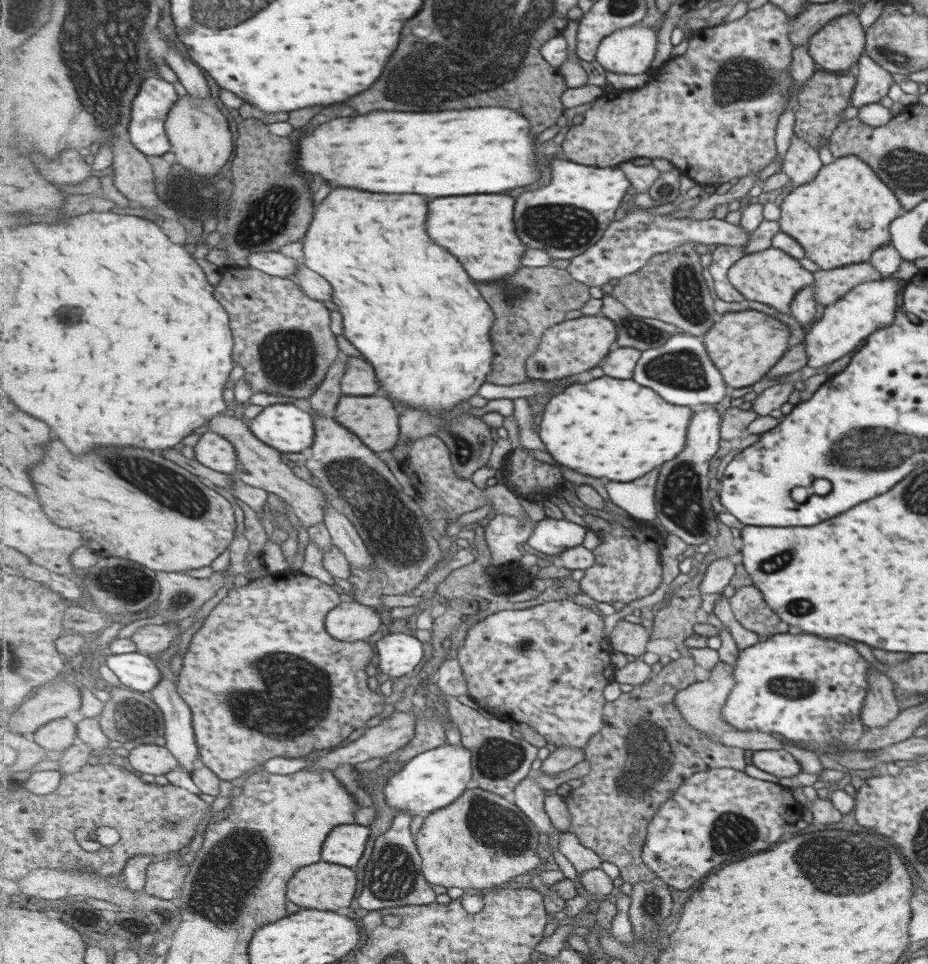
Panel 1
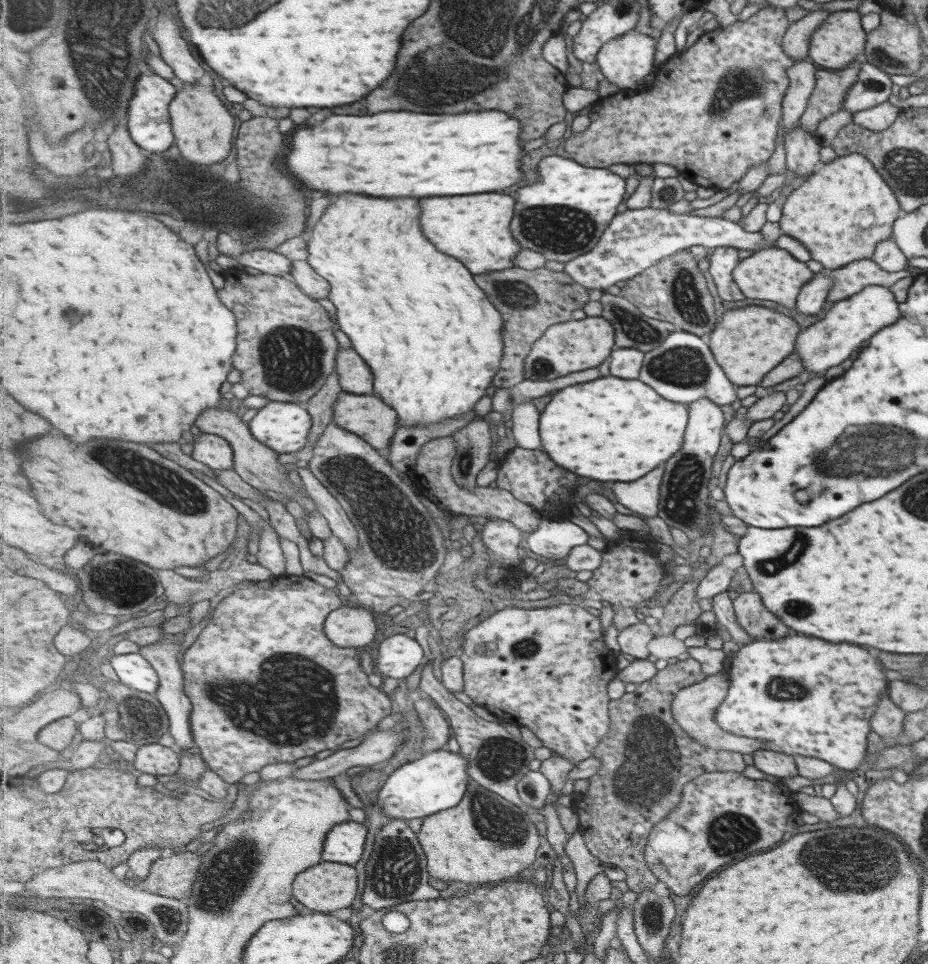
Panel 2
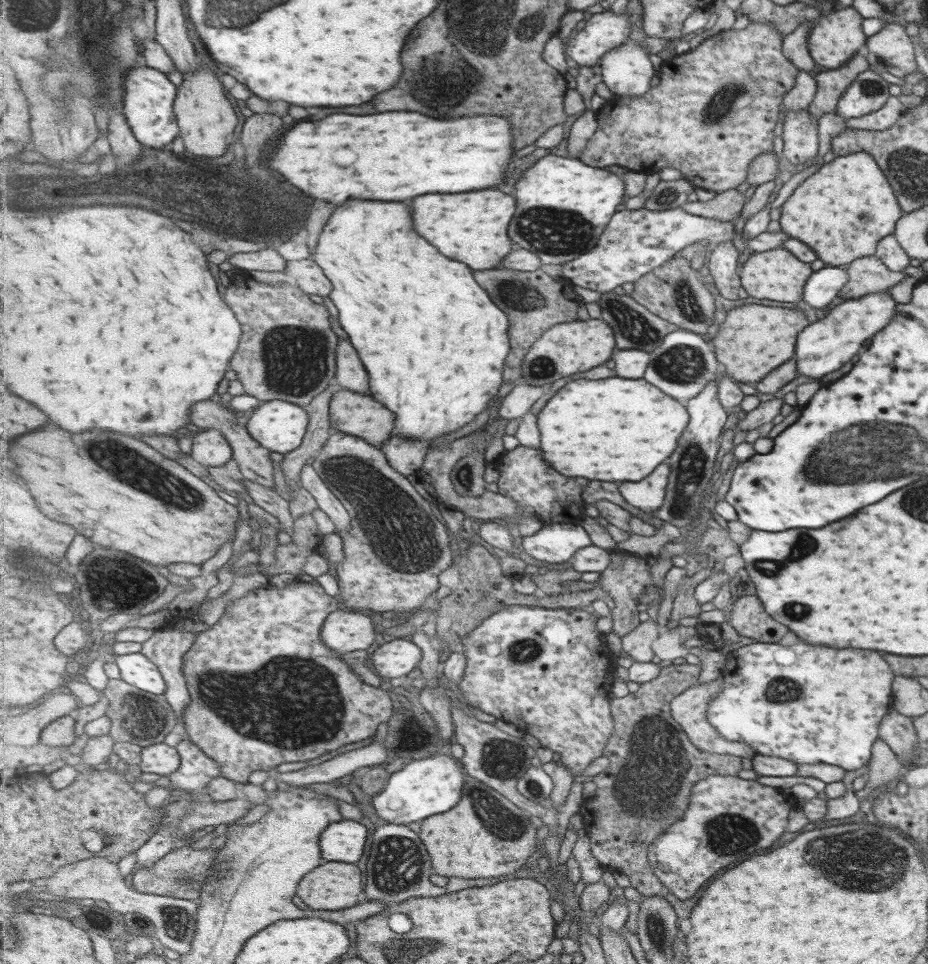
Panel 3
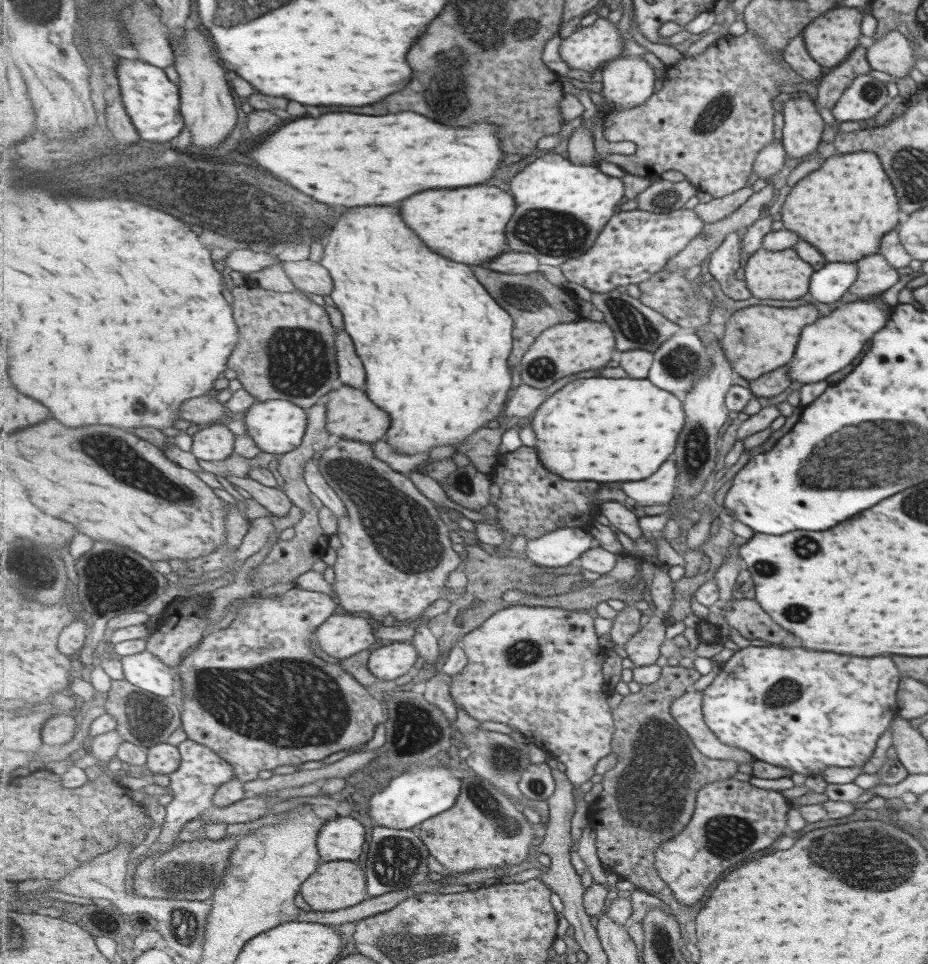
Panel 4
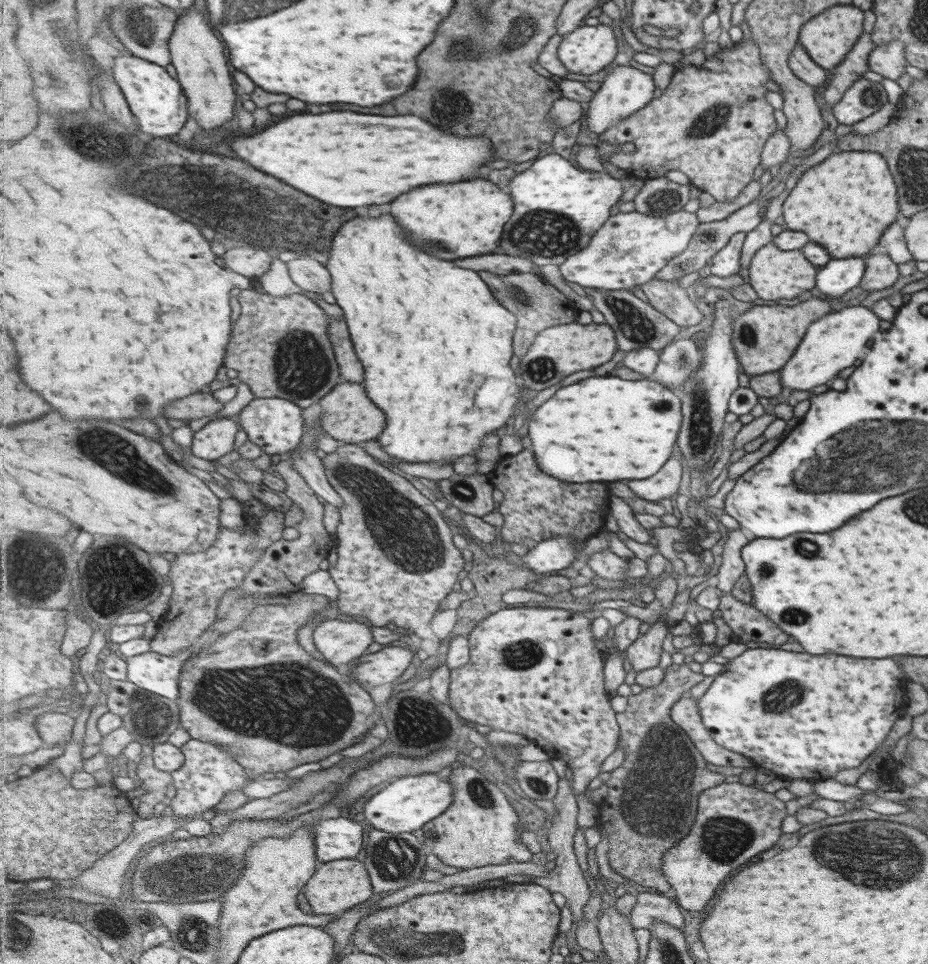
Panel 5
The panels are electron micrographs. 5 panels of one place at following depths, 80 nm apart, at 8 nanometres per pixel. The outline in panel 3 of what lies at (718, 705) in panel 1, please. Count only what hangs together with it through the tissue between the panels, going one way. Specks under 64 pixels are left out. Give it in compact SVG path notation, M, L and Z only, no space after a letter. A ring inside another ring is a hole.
M718 677L711 682L697 684L679 693L675 698L671 699L671 716L674 716L674 719L682 726L683 732L686 732L687 736L690 736L695 748L703 749L703 752L729 754L730 756L737 756L741 759L752 760L755 752L748 744L725 740L706 719L706 708L709 707L710 700L715 695L718 695L721 685L722 680Z

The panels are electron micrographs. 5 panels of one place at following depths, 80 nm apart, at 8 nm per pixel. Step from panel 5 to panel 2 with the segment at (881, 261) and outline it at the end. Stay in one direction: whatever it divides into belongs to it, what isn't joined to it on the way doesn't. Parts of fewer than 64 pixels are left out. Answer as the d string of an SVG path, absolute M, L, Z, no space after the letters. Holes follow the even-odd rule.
M861 259L844 264L841 268L828 271L827 276L833 280L833 285L827 293L825 301L837 302L846 300L871 285L890 287L899 279L909 277L905 268L897 272L882 269L873 259Z

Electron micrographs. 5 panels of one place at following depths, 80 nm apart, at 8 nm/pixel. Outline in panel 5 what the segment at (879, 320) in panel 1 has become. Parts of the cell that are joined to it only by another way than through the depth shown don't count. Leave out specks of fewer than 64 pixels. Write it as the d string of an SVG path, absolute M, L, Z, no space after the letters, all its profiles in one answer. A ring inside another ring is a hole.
M860 305L833 311L822 319L815 320L798 345L798 351L778 370L780 385L790 390L809 390L836 378L838 372L853 366L853 362L863 354L865 344L874 338L873 334L877 334L877 330L877 315Z

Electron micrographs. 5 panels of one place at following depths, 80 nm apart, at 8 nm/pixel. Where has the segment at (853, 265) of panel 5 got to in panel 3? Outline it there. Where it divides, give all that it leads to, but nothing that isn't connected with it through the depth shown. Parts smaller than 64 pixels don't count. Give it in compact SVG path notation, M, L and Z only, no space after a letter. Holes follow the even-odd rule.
M824 265L806 281L801 301L805 301L811 308L822 309L837 297L845 283L847 283L845 266Z

